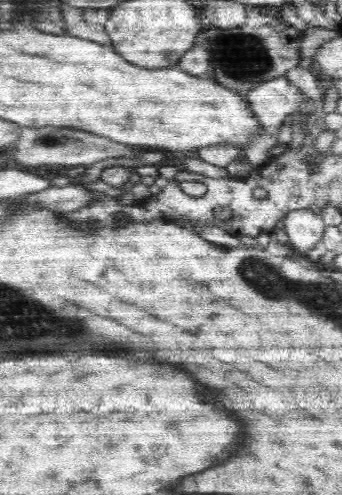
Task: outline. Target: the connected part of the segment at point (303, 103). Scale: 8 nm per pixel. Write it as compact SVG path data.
M286 77L260 81L259 86L248 92L244 100L259 130L270 136L277 136L290 116L294 119L301 116L314 119L312 98Z

